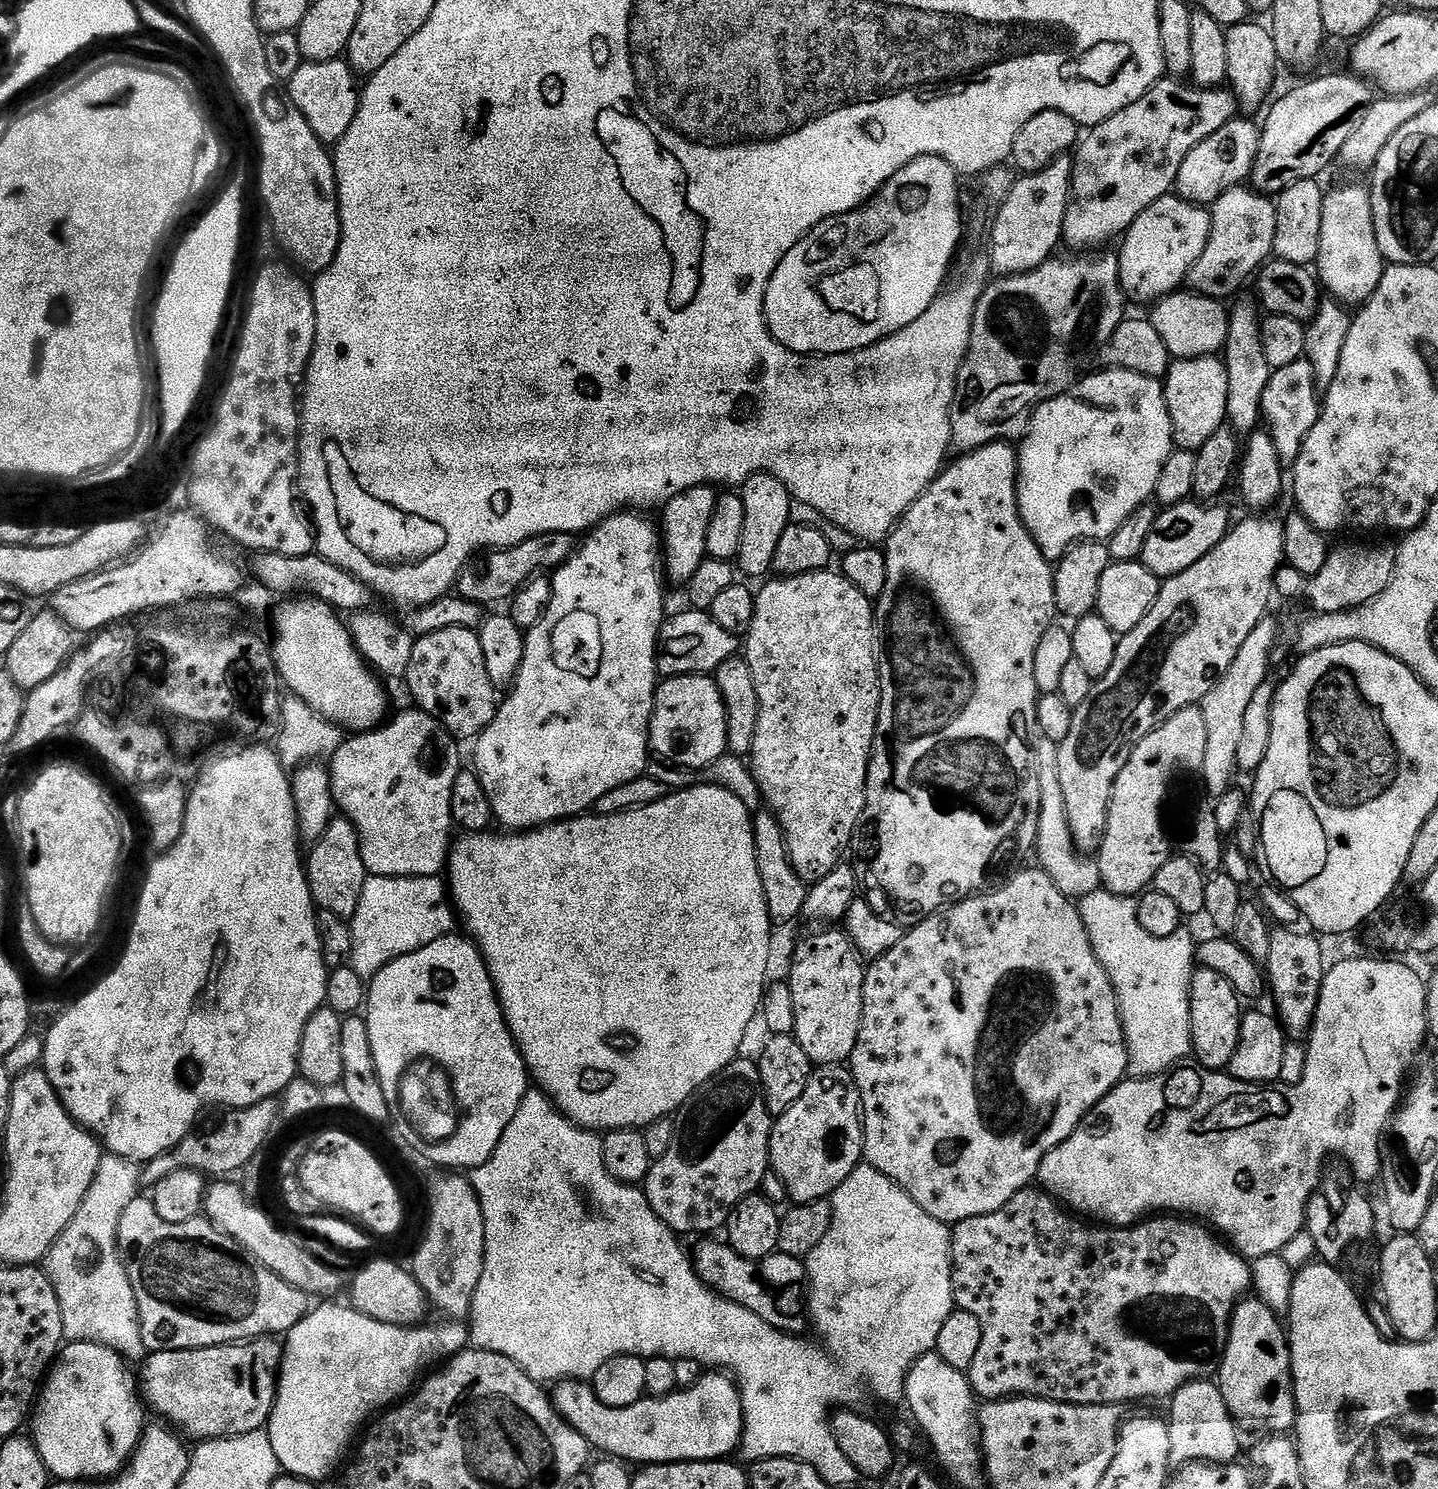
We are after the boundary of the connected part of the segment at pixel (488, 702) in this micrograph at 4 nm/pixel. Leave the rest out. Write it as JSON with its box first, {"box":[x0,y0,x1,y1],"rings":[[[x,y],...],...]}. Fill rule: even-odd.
{"box":[406,628,498,738],"rings":[[[470,628],[438,630],[438,634],[419,637],[410,648],[406,683],[412,691],[413,698],[416,699],[415,707],[425,712],[444,729],[445,733],[453,737],[454,735],[469,736],[469,738],[479,736],[480,731],[492,720],[498,707],[498,692],[486,674],[480,637]]]}

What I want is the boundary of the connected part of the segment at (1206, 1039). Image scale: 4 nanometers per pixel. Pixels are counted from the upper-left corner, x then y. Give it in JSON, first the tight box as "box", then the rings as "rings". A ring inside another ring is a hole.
{"box":[1188,967,1241,1069],"rings":[[[1197,967],[1192,973],[1192,981],[1188,987],[1188,1001],[1192,1031],[1191,1055],[1195,1063],[1202,1068],[1227,1069],[1230,1058],[1234,1058],[1234,1050],[1238,1050],[1241,997],[1237,996],[1234,986],[1230,986],[1230,982],[1222,978],[1222,974],[1214,974],[1214,970],[1209,968]]]}

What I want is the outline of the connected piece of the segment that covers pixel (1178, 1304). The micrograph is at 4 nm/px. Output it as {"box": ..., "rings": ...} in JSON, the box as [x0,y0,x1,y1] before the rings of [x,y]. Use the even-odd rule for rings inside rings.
{"box":[952,1191,1253,1405],"rings":[[[1032,1191],[1014,1194],[1014,1198],[1010,1198],[1006,1206],[994,1210],[994,1214],[966,1218],[952,1228],[952,1289],[956,1308],[974,1314],[974,1318],[982,1322],[982,1346],[978,1346],[978,1354],[974,1362],[970,1362],[966,1373],[973,1392],[981,1401],[1007,1400],[1009,1396],[1038,1396],[1041,1400],[1057,1400],[1067,1404],[1127,1405],[1128,1400],[1152,1400],[1155,1396],[1170,1398],[1184,1384],[1211,1377],[1219,1369],[1224,1345],[1228,1342],[1232,1312],[1241,1297],[1253,1287],[1249,1261],[1233,1251],[1223,1239],[1213,1235],[1207,1227],[1188,1218],[1148,1218],[1126,1228],[1093,1226],[1069,1214],[1047,1192]]]}

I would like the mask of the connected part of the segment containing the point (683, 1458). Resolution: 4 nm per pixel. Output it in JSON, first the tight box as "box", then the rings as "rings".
{"box":[550,1370,744,1466],"rings":[[[712,1370],[701,1376],[700,1381],[698,1381],[692,1388],[679,1389],[670,1393],[669,1396],[645,1398],[639,1400],[634,1406],[626,1406],[625,1408],[611,1408],[610,1406],[606,1406],[600,1399],[598,1399],[598,1397],[596,1397],[596,1392],[592,1389],[591,1383],[583,1380],[561,1380],[553,1388],[556,1389],[551,1389],[550,1392],[552,1402],[559,1410],[561,1416],[568,1421],[568,1424],[574,1426],[574,1430],[578,1430],[578,1434],[582,1434],[582,1438],[586,1438],[593,1449],[601,1448],[601,1450],[604,1451],[604,1454],[621,1462],[629,1462],[628,1460],[633,1460],[634,1463],[640,1464],[636,1466],[651,1466],[654,1464],[682,1464],[685,1462],[722,1460],[731,1457],[731,1452],[735,1453],[737,1449],[739,1449],[740,1441],[744,1439],[744,1411],[742,1410],[740,1390],[736,1386],[735,1379],[733,1379],[731,1375],[725,1374],[720,1370]]]}

